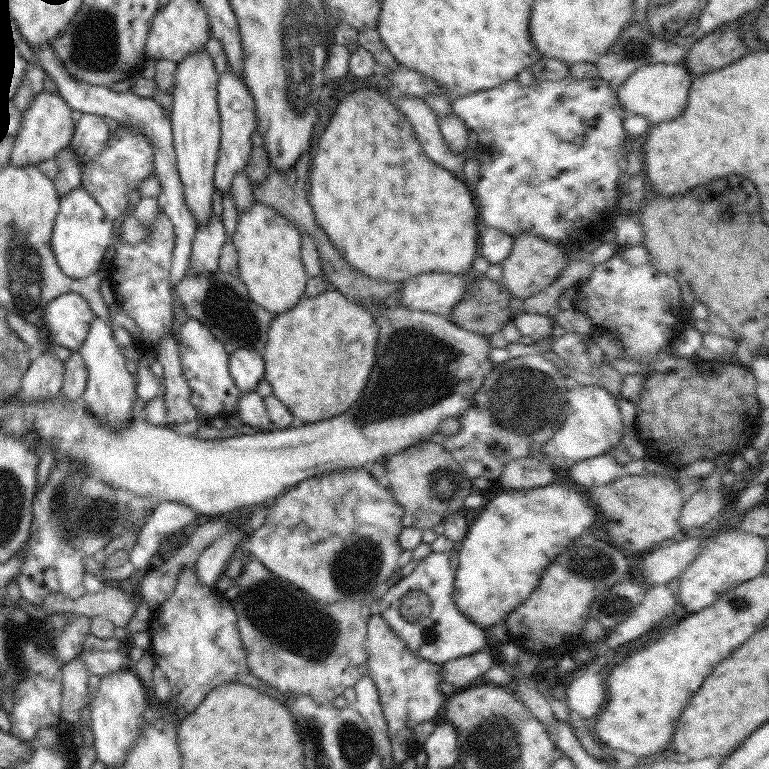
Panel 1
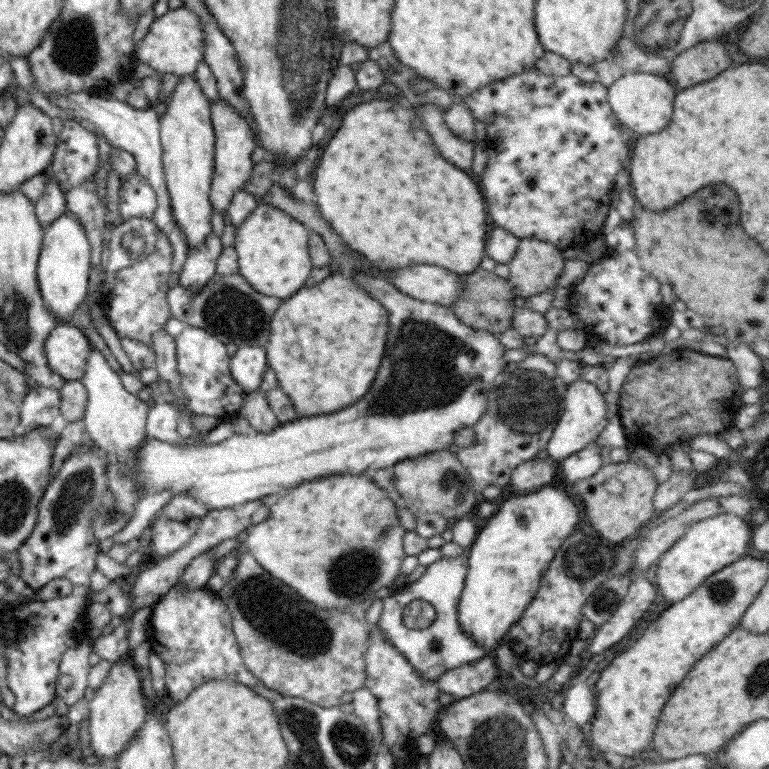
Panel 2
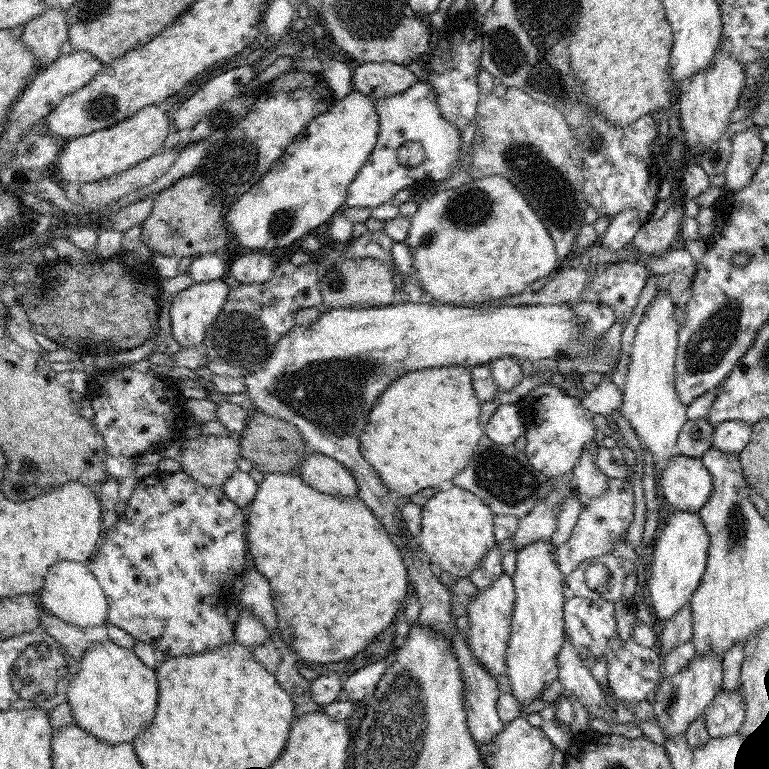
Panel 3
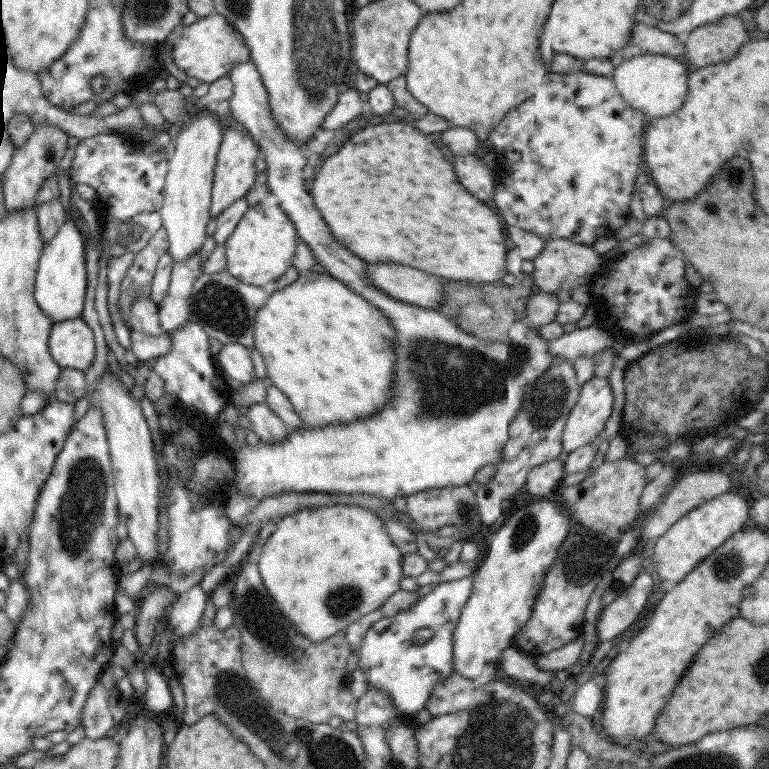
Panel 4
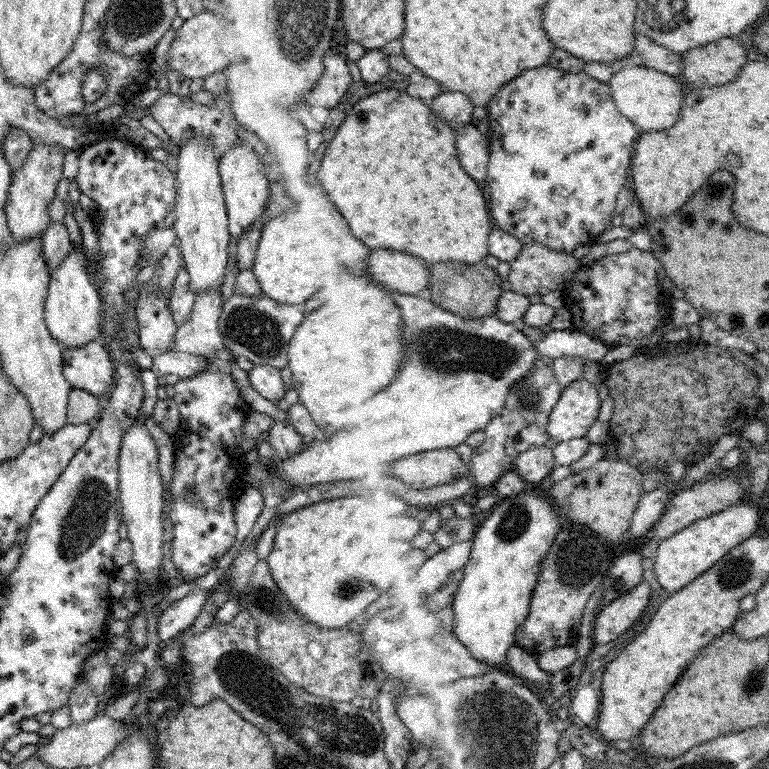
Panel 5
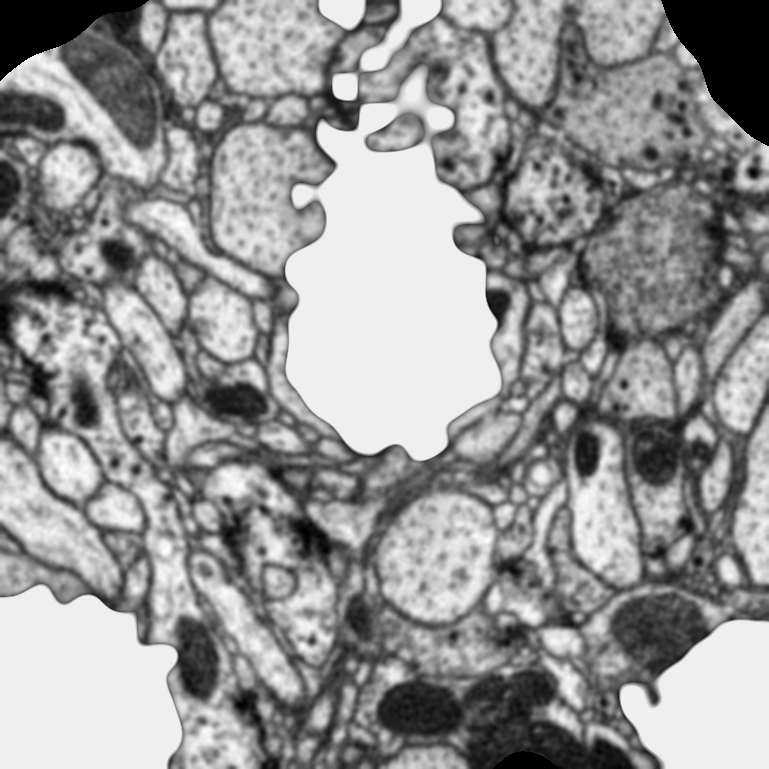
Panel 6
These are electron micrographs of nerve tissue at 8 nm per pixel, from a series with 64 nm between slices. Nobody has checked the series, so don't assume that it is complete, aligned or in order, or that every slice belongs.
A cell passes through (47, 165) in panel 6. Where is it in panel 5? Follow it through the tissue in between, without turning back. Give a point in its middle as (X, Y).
(204, 45)

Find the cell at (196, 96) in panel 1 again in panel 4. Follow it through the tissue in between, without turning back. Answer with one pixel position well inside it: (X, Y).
(186, 213)

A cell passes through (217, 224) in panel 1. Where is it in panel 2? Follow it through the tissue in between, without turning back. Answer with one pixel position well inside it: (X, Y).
(200, 268)

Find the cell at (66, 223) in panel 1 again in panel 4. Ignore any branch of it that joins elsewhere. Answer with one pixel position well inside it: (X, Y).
(61, 286)

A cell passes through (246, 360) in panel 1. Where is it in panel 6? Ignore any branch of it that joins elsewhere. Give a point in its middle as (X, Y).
(277, 437)

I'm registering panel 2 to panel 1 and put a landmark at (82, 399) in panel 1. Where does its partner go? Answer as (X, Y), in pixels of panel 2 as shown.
(82, 420)

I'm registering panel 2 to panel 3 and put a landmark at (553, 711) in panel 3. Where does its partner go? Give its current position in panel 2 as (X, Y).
(159, 95)

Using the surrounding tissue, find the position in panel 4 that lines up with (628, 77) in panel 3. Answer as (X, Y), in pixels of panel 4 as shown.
(210, 758)

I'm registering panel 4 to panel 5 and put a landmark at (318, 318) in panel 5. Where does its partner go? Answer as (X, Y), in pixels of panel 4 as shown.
(287, 302)

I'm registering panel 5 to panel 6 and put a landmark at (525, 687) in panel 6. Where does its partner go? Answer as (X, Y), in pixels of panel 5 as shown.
(358, 729)

